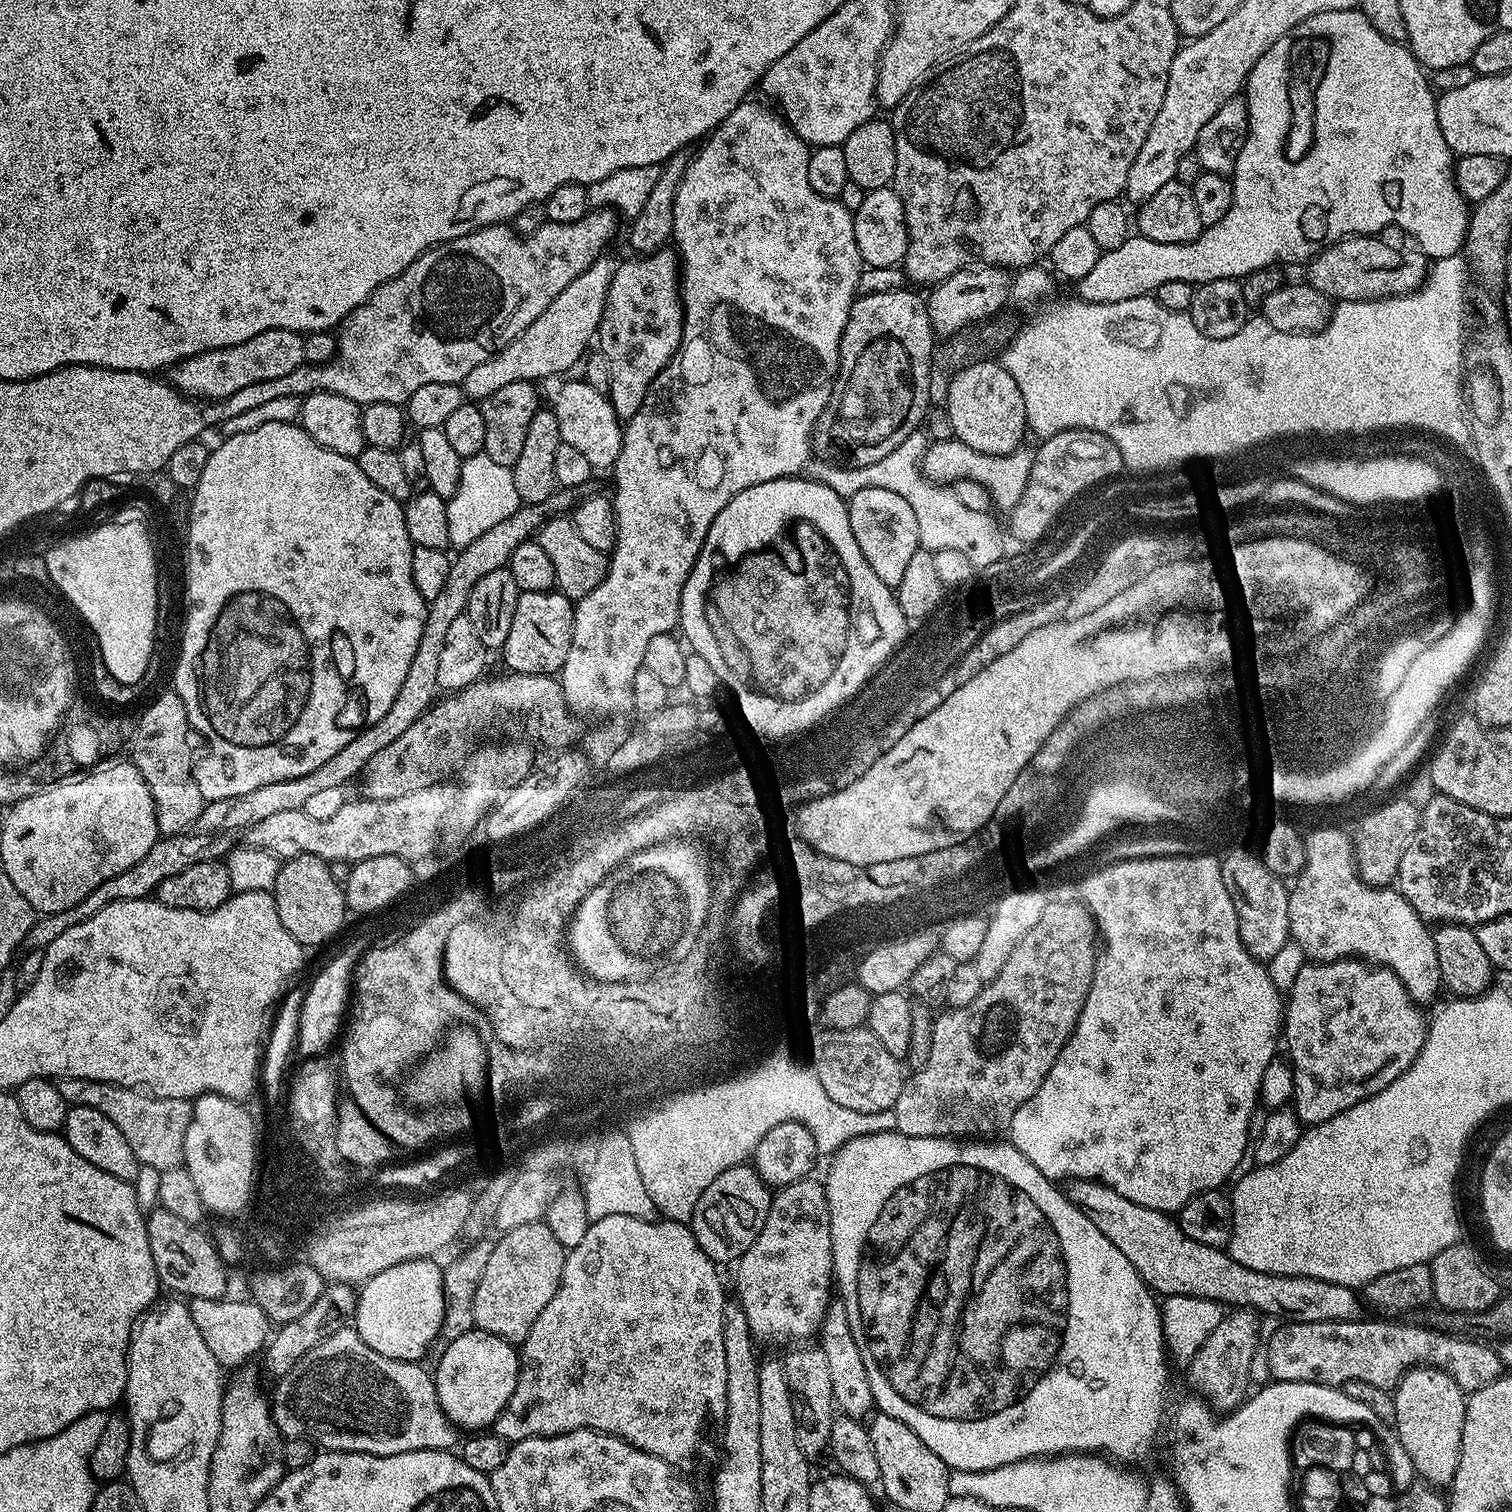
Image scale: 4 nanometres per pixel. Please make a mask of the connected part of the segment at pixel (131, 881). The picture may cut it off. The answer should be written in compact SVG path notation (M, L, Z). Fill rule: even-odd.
M557 487L555 494L546 498L546 502L523 505L514 514L510 514L510 518L506 518L506 522L498 522L498 526L494 526L494 530L486 530L486 534L482 534L482 538L478 538L470 546L455 553L456 556L452 560L450 575L447 576L445 585L442 586L438 598L431 600L428 605L426 626L422 626L422 639L418 642L418 650L414 650L414 658L410 662L406 682L402 682L402 686L398 690L398 698L394 698L394 706L390 706L386 718L378 718L378 722L374 722L369 728L358 733L354 742L342 746L342 750L338 750L338 754L334 754L334 758L322 762L322 766L318 766L318 770L310 770L310 774L302 774L302 778L290 778L286 782L270 782L270 786L258 786L258 790L250 790L250 794L207 801L204 812L196 821L191 834L165 836L157 839L150 854L146 854L146 858L142 858L142 862L134 862L134 866L130 866L130 870L122 870L122 874L118 874L114 878L102 882L94 890L90 890L90 894L86 894L86 898L82 898L82 902L78 902L78 906L56 912L52 916L41 915L32 928L31 935L37 936L41 942L47 942L52 939L57 926L65 928L78 926L78 922L98 914L98 910L110 906L110 902L143 900L151 897L155 893L156 887L162 882L166 882L166 878L170 878L170 874L178 874L178 870L186 870L186 866L197 864L197 862L220 860L227 857L228 853L237 847L238 841L248 831L248 828L264 821L269 814L278 814L282 810L298 810L305 805L305 801L309 797L315 796L317 792L335 787L344 788L348 785L347 783L355 775L357 777L363 773L370 758L374 758L374 754L386 750L386 746L390 746L390 742L395 742L404 731L410 730L410 726L414 726L414 722L418 722L418 718L422 718L425 712L432 707L441 691L437 671L442 649L446 643L446 633L450 631L454 618L467 613L468 595L472 593L474 586L478 582L482 582L482 578L486 578L486 574L505 567L510 554L514 554L514 550L518 550L518 546L522 546L522 542L533 539L546 521L554 516L571 513L581 499L581 489Z

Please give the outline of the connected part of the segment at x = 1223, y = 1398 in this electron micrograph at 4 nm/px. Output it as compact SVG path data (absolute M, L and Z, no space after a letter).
M1230 1310L1224 1315L1222 1322L1218 1324L1217 1329L1213 1331L1206 1342L1203 1343L1198 1350L1198 1354L1194 1356L1191 1362L1186 1366L1188 1372L1188 1380L1191 1386L1215 1411L1229 1412L1234 1408L1240 1407L1249 1395L1248 1379L1252 1376L1252 1355L1256 1352L1256 1347L1261 1347L1262 1336L1256 1331L1259 1330L1260 1324L1257 1313L1252 1310Z

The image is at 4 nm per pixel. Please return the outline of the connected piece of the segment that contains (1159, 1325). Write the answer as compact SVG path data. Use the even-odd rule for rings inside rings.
M898 1131L883 1132L869 1136L856 1136L845 1142L831 1157L830 1163L832 1165L828 1168L828 1180L825 1179L823 1185L830 1210L832 1275L835 1287L838 1289L839 1299L844 1301L846 1314L850 1318L850 1330L854 1330L854 1342L858 1342L858 1350L862 1350L862 1358L866 1362L866 1378L870 1378L870 1390L875 1407L883 1415L898 1418L898 1422L910 1426L910 1430L914 1430L914 1434L918 1434L918 1438L922 1438L922 1442L926 1442L926 1446L930 1446L930 1450L934 1450L934 1454L938 1454L938 1458L942 1458L942 1462L946 1462L949 1469L958 1472L985 1472L991 1468L1006 1466L1019 1460L1051 1458L1061 1454L1104 1453L1121 1465L1136 1466L1132 1464L1147 1458L1148 1451L1151 1450L1152 1443L1155 1442L1156 1435L1160 1432L1160 1423L1164 1420L1164 1395L1168 1392L1170 1357L1164 1343L1164 1323L1160 1317L1160 1304L1157 1297L1152 1289L1144 1283L1138 1270L1134 1270L1134 1266L1130 1266L1126 1254L1122 1254L1122 1250L1118 1250L1118 1246L1114 1246L1114 1242L1110 1242L1110 1238L1106 1238L1106 1234L1102 1234L1102 1230L1098 1230L1098 1226L1094 1226L1094 1222L1090 1222L1090 1218L1086 1218L1086 1214L1082 1214L1082 1210L1078 1210L1078 1206L1069 1202L1067 1195L1061 1189L1059 1192L1056 1189L1059 1187L1053 1181L1046 1179L1038 1170L1038 1166L1034 1166L1034 1162L1026 1159L1011 1142L988 1143L992 1142L961 1142L956 1138L942 1136L914 1138Z

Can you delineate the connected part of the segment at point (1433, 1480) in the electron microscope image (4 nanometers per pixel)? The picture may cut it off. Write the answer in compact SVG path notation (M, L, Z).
M1421 1366L1411 1368L1398 1381L1392 1401L1396 1415L1394 1427L1406 1454L1410 1454L1413 1473L1437 1490L1447 1489L1458 1470L1462 1450L1466 1393L1441 1368Z

